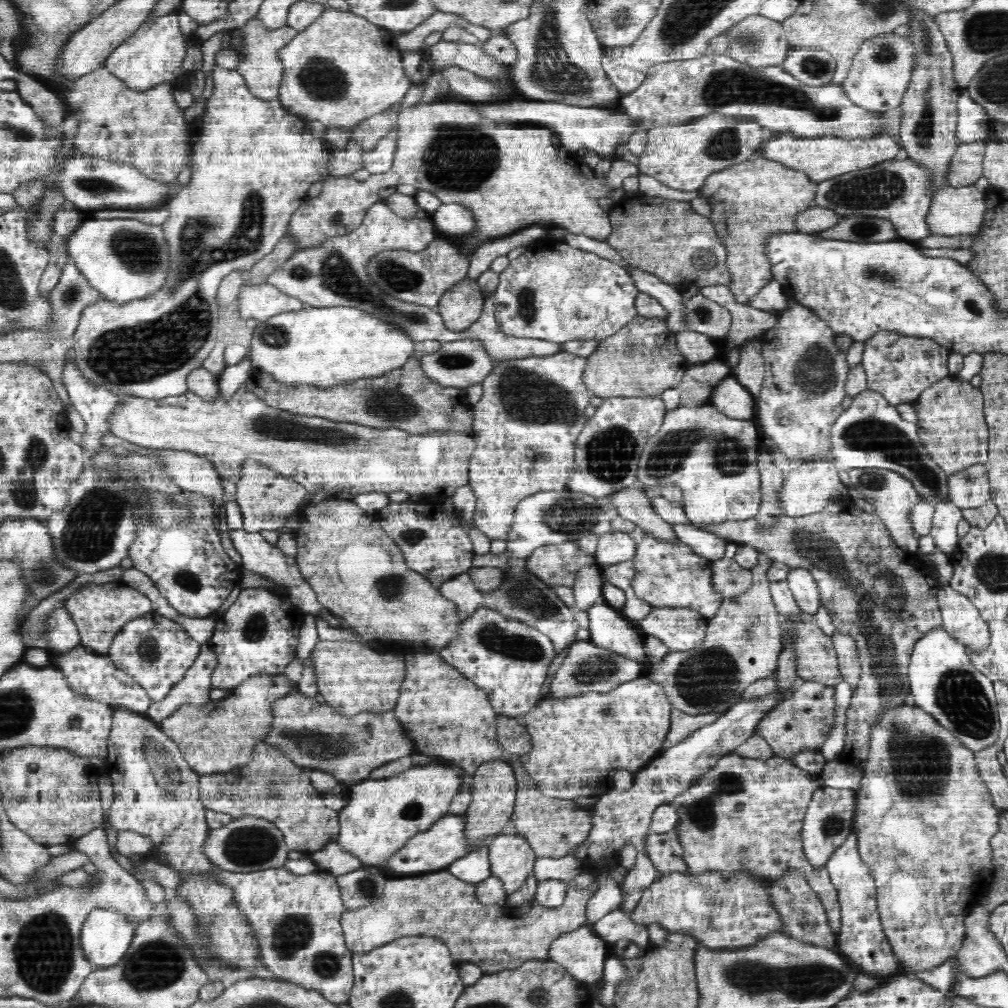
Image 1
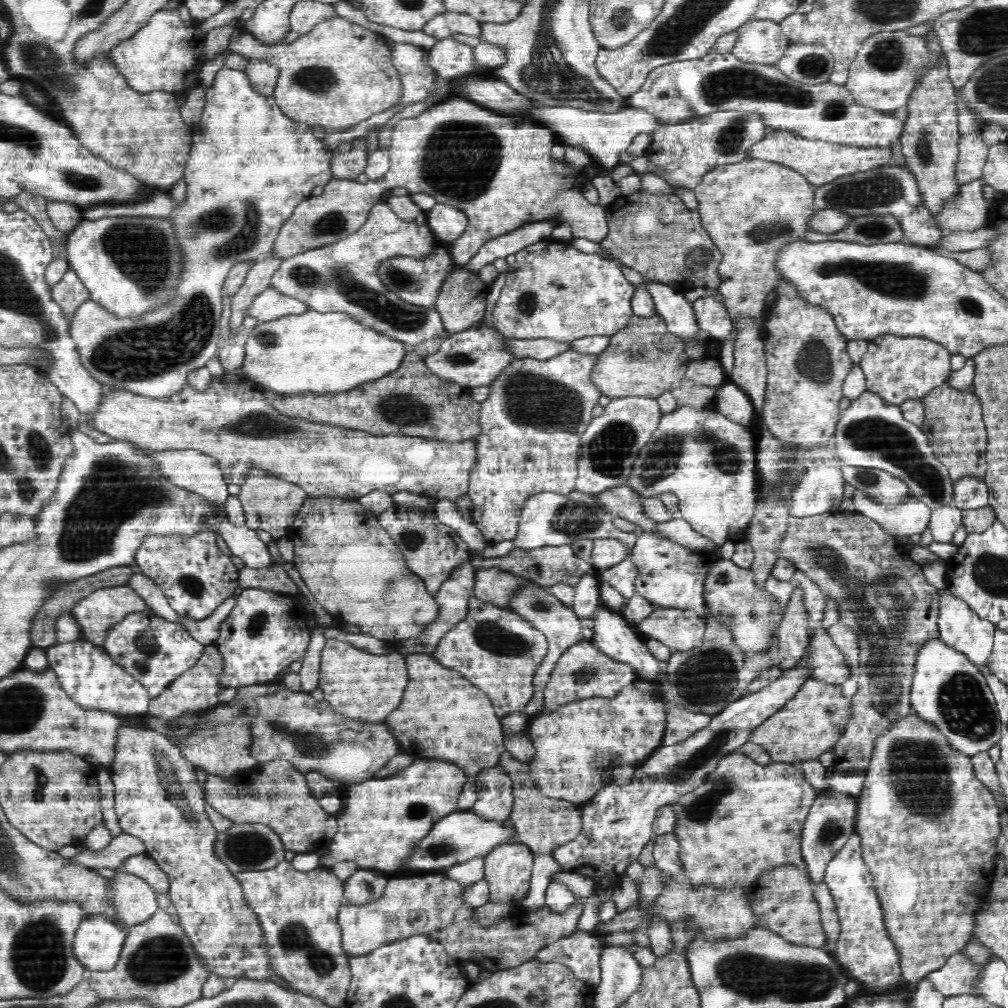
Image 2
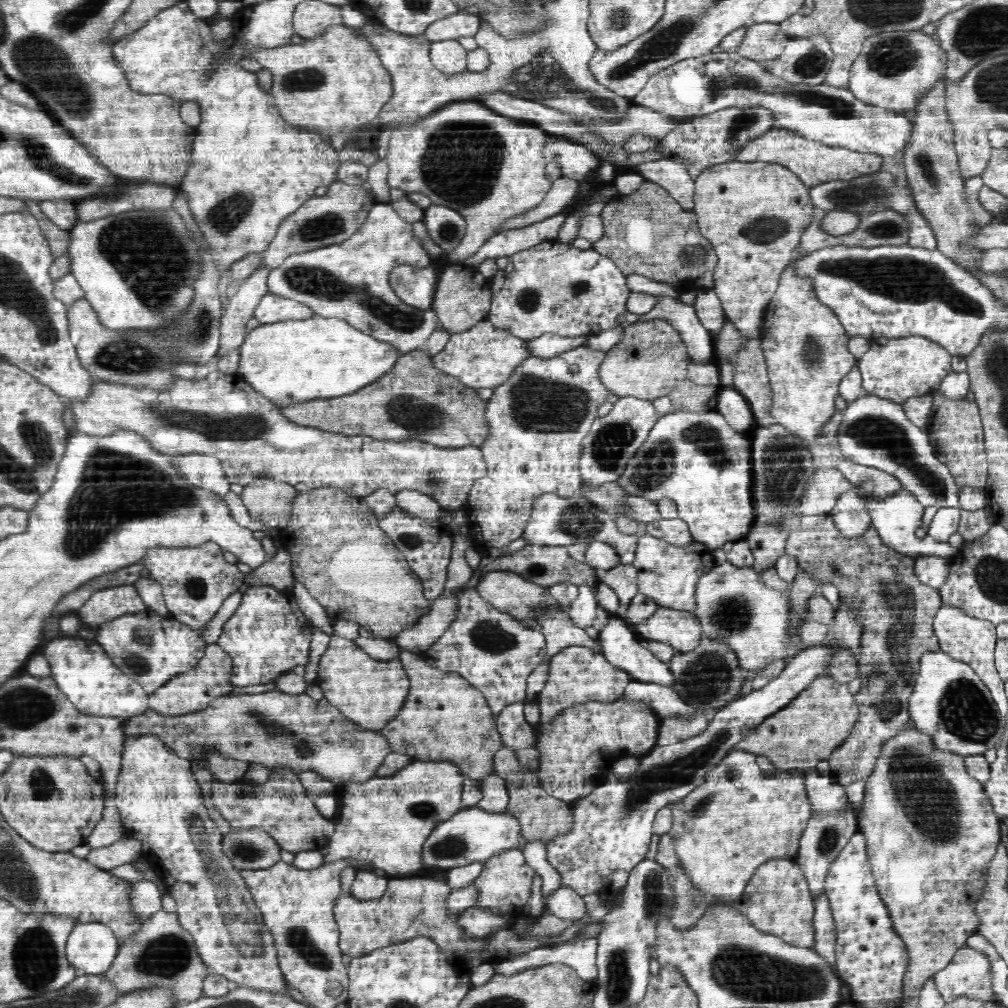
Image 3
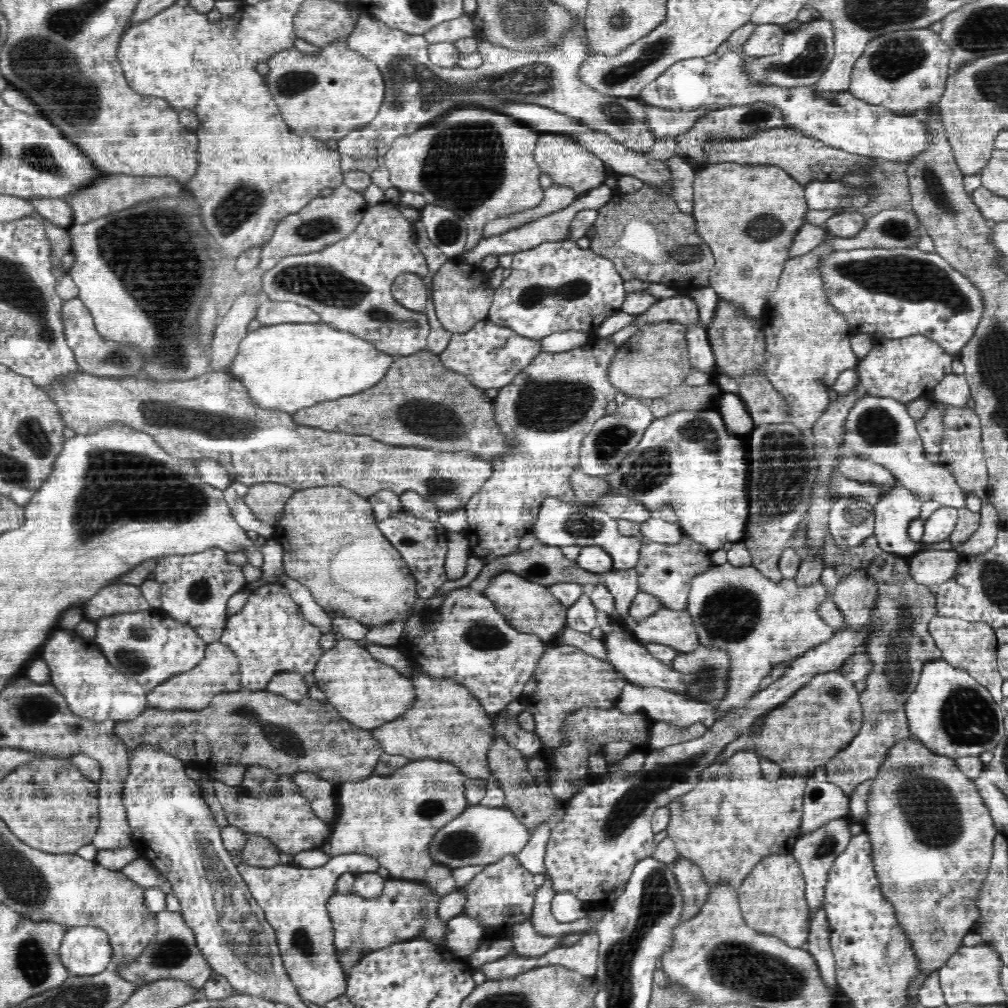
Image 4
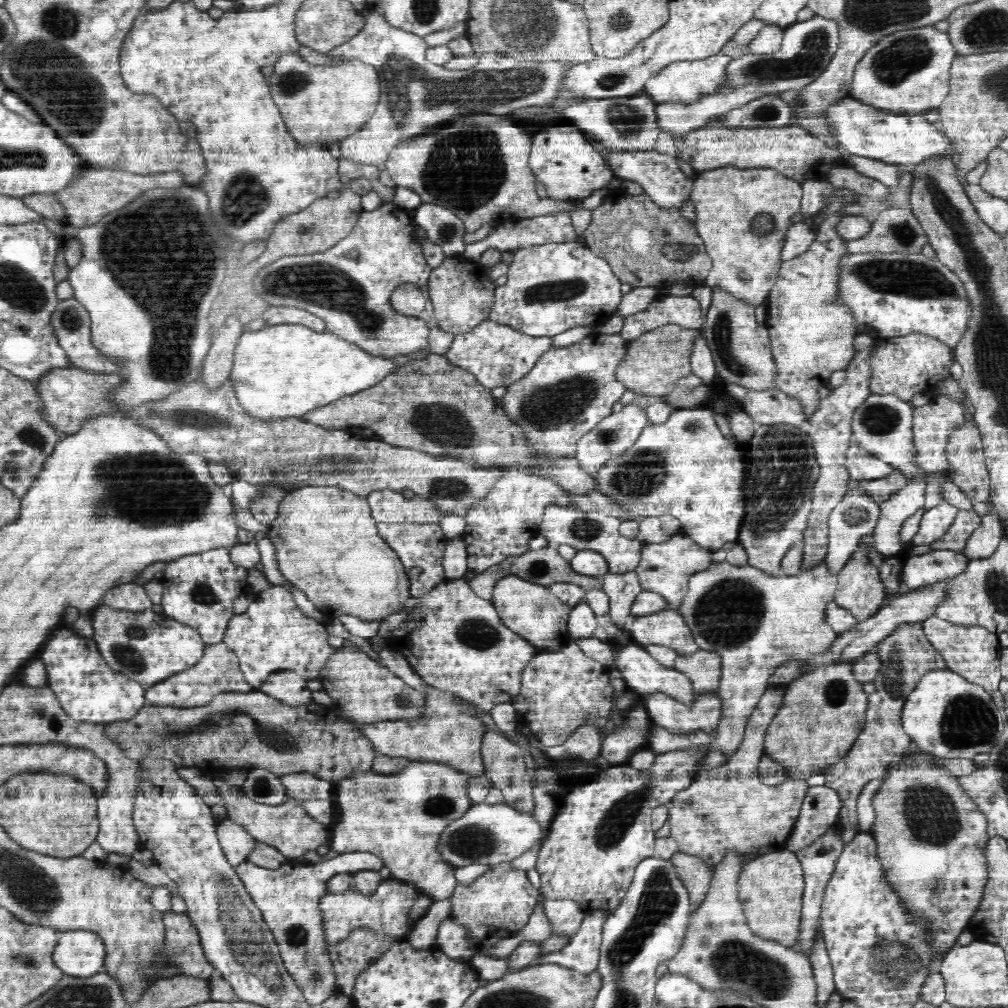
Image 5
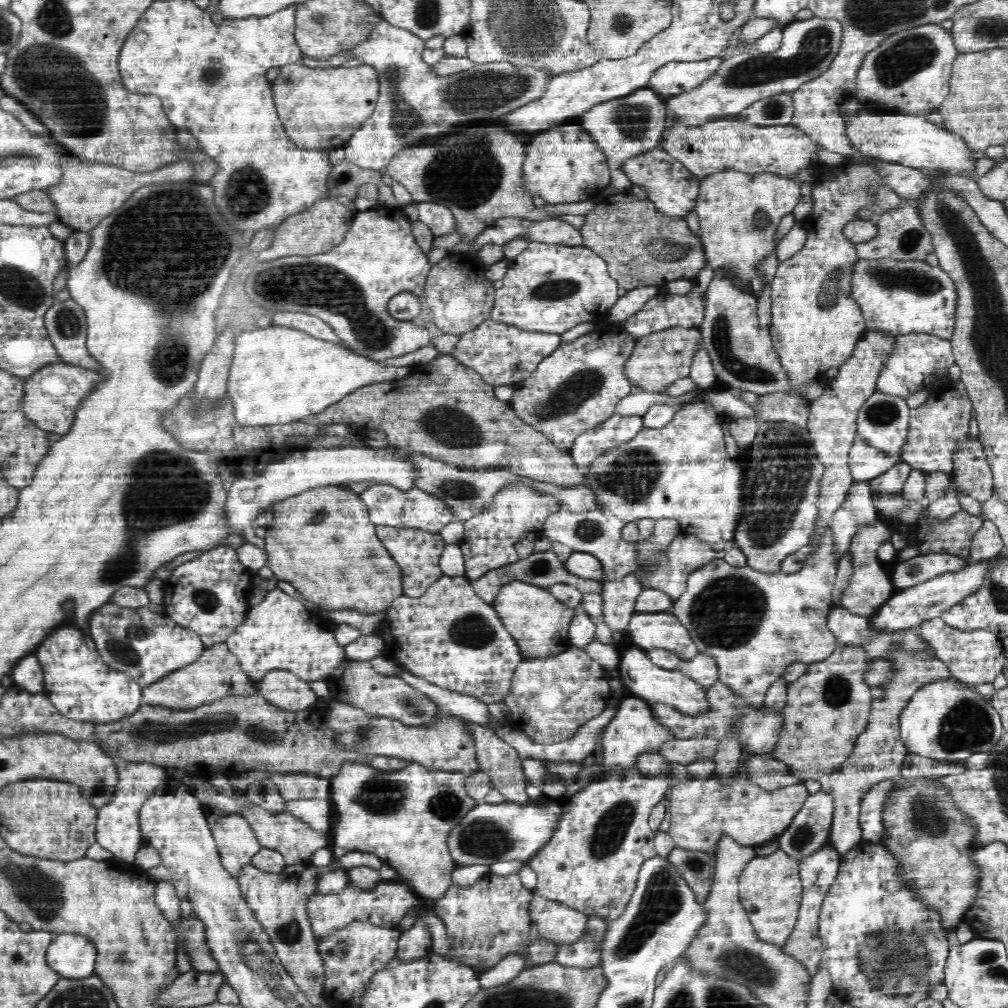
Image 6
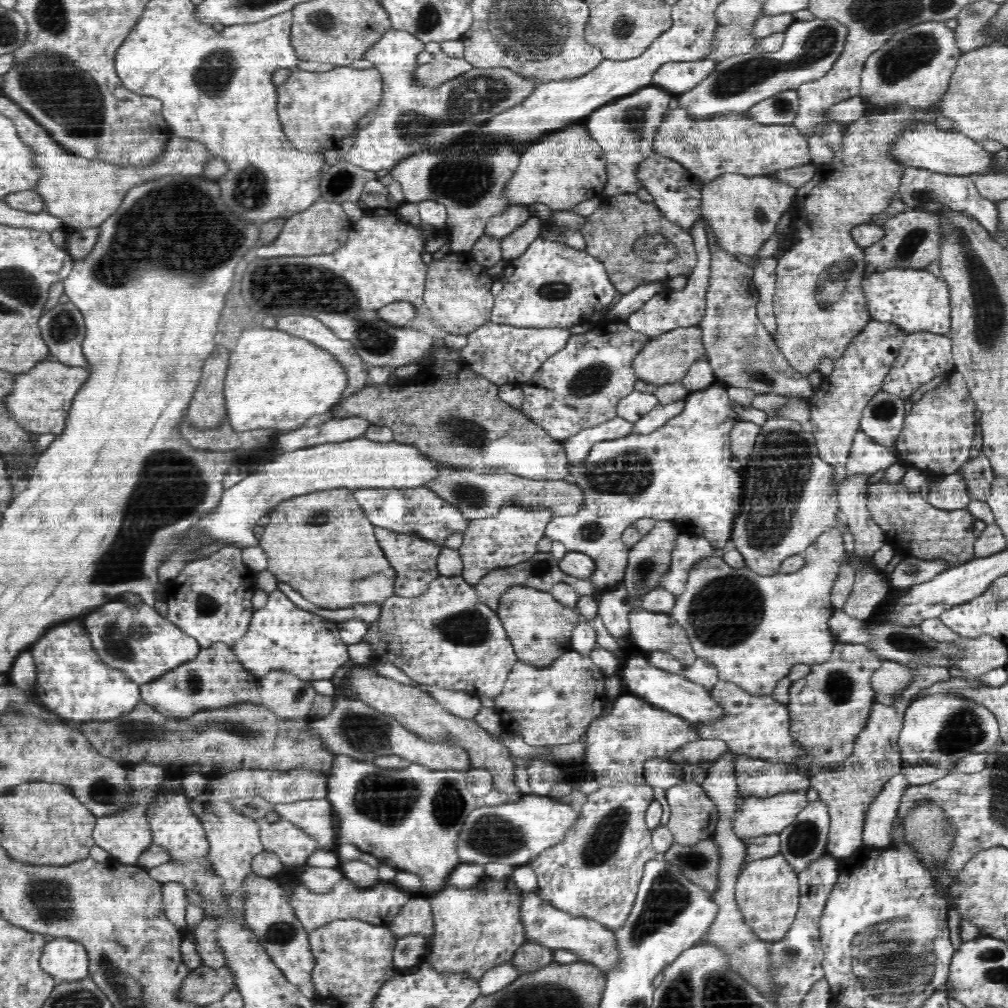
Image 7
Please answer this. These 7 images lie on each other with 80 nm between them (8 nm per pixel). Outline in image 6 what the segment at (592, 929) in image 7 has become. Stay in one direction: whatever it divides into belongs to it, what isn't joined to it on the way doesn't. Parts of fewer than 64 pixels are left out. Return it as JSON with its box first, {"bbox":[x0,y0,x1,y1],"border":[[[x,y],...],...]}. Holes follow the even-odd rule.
{"bbox":[528,892,588,944],"border":[[[536,892],[532,893],[528,912],[537,938],[545,938],[552,944],[574,944],[582,938],[588,926],[585,913],[568,904],[548,900]]]}

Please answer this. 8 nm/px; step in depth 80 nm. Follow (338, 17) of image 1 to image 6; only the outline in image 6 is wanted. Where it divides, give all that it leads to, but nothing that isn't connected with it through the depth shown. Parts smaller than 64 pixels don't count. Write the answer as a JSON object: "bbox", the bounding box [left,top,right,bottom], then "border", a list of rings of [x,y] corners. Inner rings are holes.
{"bbox":[271,61,379,151],"border":[[[292,61],[282,65],[279,75],[271,82],[278,116],[291,140],[300,148],[326,151],[342,147],[362,123],[370,118],[379,97],[379,86],[378,73],[368,63],[357,67],[312,69],[305,67],[301,62]]]}

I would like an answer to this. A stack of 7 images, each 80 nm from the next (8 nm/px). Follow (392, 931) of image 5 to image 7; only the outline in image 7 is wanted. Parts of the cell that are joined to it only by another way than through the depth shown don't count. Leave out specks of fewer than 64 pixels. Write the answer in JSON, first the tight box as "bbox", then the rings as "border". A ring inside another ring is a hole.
{"bbox":[289,878,412,933],"border":[[[342,878],[328,892],[322,894],[308,891],[304,885],[298,885],[289,896],[289,904],[293,905],[293,912],[309,933],[324,927],[328,923],[337,920],[356,919],[370,924],[388,926],[389,922],[398,914],[399,908],[410,898],[412,894],[395,886],[394,883],[376,885],[373,887],[359,888],[348,878]]]}

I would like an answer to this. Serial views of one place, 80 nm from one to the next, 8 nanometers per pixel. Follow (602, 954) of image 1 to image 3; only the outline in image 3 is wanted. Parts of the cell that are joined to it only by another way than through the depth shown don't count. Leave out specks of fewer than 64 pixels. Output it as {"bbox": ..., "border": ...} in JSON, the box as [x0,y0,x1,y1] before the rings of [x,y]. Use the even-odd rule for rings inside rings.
{"bbox":[491,937,597,981],"border":[[[597,937],[574,939],[554,946],[542,946],[491,964],[495,974],[513,975],[529,968],[562,963],[572,967],[585,981],[597,978]]]}

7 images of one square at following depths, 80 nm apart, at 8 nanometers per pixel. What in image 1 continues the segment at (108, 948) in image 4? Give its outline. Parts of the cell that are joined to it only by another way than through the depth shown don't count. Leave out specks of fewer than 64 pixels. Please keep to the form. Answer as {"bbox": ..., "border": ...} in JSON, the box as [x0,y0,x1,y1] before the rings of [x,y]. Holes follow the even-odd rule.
{"bbox":[81,908,137,968],"border":[[[94,908],[81,928],[81,949],[95,968],[115,965],[129,950],[137,924],[125,912]]]}

